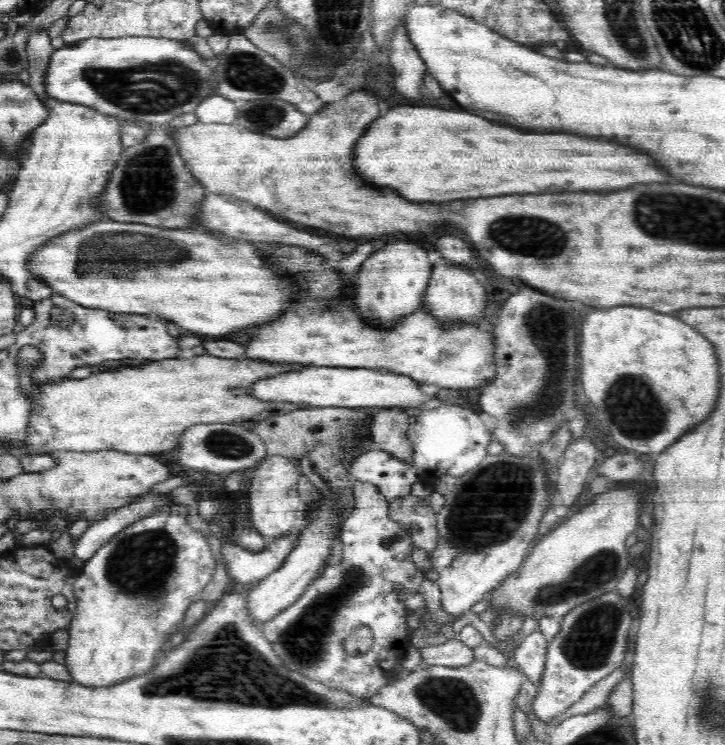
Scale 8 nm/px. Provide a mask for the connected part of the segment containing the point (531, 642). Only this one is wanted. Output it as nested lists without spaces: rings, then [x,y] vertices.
[[[538,628],[527,635],[513,651],[511,661],[523,670],[534,689],[542,681],[548,643],[549,641]]]

